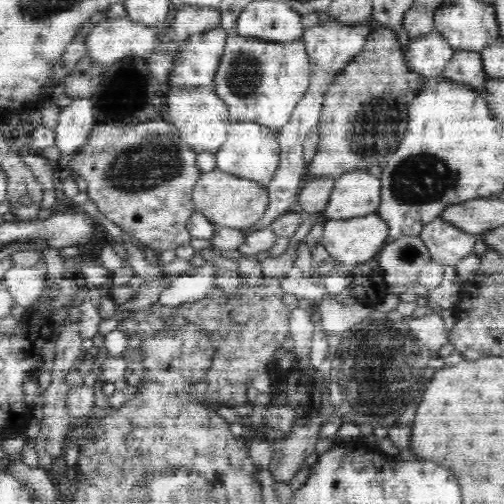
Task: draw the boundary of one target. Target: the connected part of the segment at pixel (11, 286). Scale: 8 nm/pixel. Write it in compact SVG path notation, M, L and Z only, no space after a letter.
M41 263L33 266L12 266L3 276L5 287L13 296L15 304L25 308L33 305L45 291L46 267Z

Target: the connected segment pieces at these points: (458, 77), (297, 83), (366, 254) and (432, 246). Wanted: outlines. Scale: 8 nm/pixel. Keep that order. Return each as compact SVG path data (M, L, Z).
M455 51L442 78L481 91L488 76L484 72L480 52Z
M228 34L226 48L214 77L214 92L226 103L230 122L255 122L278 132L310 86L310 61L302 38L290 42L260 40Z
M376 213L342 220L328 218L323 224L321 244L326 248L331 260L335 259L347 265L359 265L379 254L388 235L389 224Z
M435 218L419 234L433 262L441 265L457 265L462 258L470 256L476 244L476 235L455 227L442 218Z

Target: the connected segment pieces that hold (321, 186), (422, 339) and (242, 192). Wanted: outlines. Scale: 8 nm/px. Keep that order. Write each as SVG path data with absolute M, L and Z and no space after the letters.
M328 176L305 179L295 205L297 209L310 214L322 214L330 200L335 179Z
M439 312L416 317L408 322L408 327L418 341L434 355L449 342L449 332L444 328Z
M218 168L212 172L202 172L192 191L193 203L210 222L230 228L245 229L254 226L265 214L269 206L267 187L260 183L243 179Z

